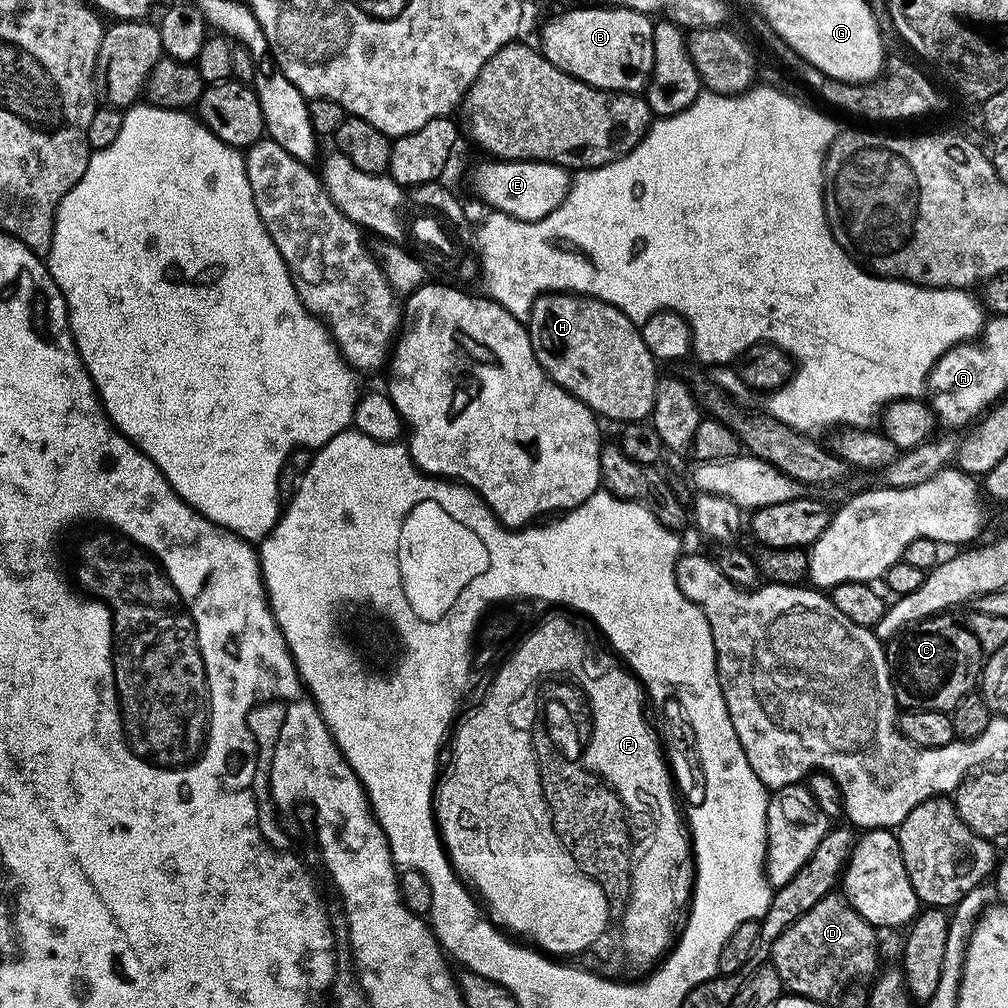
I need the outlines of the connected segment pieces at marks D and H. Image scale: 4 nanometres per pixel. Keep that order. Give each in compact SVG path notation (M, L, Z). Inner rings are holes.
M829 894L814 902L814 906L810 906L810 910L794 923L779 929L776 939L770 944L770 963L774 970L778 970L785 993L828 1006L845 995L855 985L852 984L855 980L877 975L880 948L876 945L876 936L877 929L854 910L846 897Z
M546 292L532 303L526 327L534 354L548 377L571 396L582 401L597 417L604 419L605 416L608 420L620 420L619 422L647 421L651 417L658 379L658 361L650 354L637 321L622 314L622 310L593 296L574 292Z

